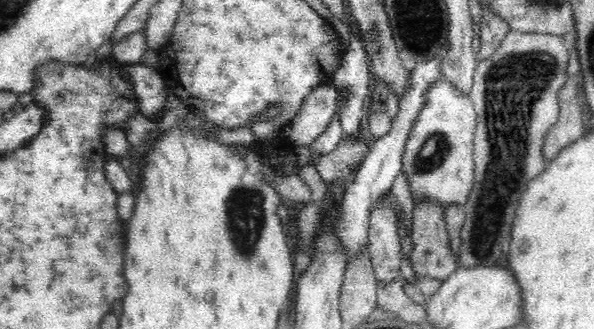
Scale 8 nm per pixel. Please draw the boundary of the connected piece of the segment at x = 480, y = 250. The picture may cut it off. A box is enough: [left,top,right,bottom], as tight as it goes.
[459,32,569,269]

